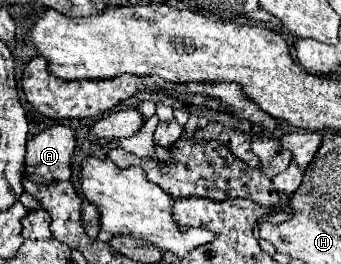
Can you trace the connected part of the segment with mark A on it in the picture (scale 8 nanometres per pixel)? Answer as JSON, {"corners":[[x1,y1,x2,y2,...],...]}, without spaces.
{"corners":[[52,125,28,141,26,173,42,179,68,181,76,137,68,125]]}

